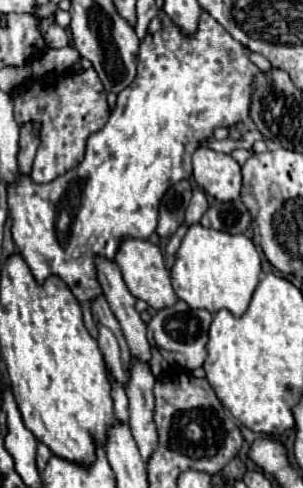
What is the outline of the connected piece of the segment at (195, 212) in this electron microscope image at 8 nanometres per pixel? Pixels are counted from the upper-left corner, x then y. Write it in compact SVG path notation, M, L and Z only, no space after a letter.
M194 188L192 192L192 200L190 200L190 206L186 210L186 224L192 226L192 224L198 224L202 214L206 212L208 208L208 202L206 202L206 194L200 192L200 188Z

